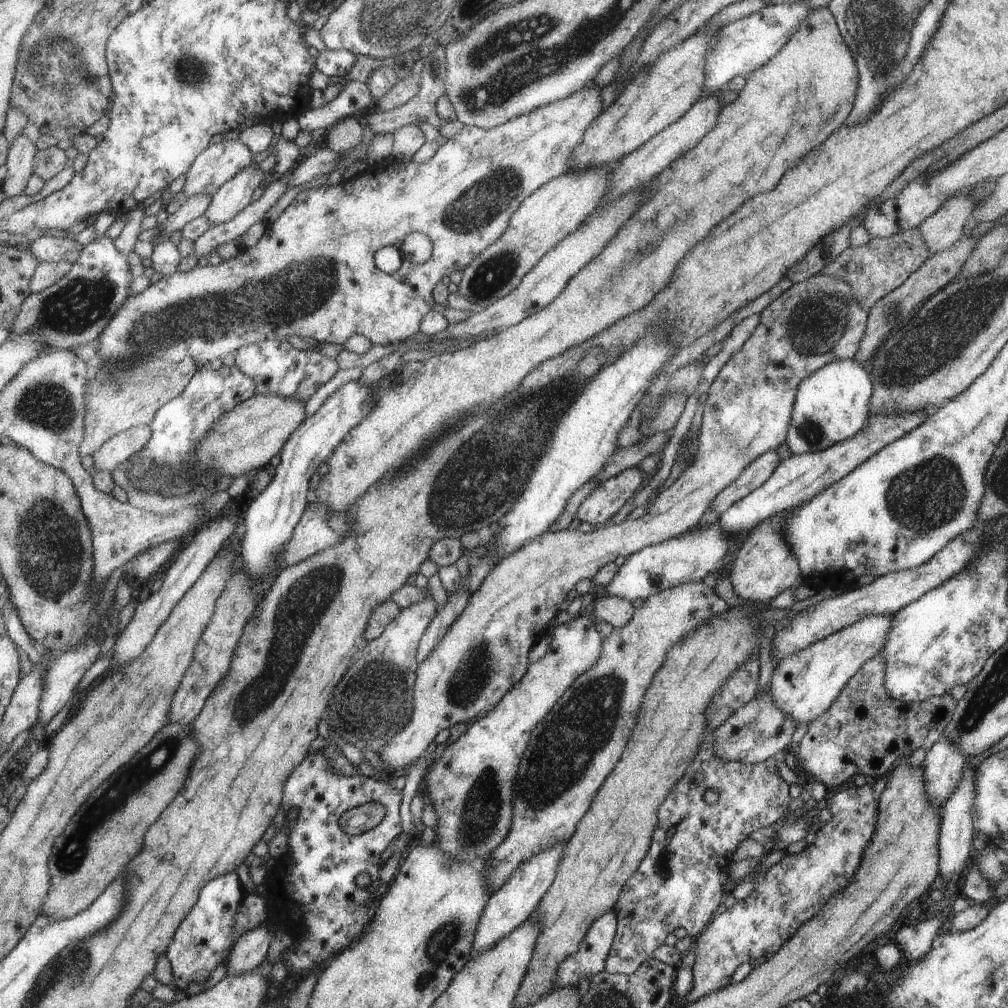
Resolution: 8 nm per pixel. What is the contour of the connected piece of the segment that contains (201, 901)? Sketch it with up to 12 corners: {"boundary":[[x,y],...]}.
{"boundary":[[236,873],[202,888],[165,953],[186,991],[228,958]]}

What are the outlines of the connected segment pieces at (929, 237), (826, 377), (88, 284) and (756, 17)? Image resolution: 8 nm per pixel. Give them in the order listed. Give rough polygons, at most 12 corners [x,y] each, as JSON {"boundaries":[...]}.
{"boundaries":[[[958,193],[919,227],[932,253],[964,236],[976,200]],[[854,358],[799,385],[786,444],[810,454],[867,427],[874,382]],[[106,230],[63,278],[32,293],[10,336],[44,351],[96,341],[127,303],[133,275]],[[806,2],[767,5],[718,30],[706,91],[764,67],[811,15]]]}

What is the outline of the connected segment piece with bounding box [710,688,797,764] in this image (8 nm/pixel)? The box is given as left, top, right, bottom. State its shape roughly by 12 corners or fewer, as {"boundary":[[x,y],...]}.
{"boundary":[[766,688],[710,736],[720,760],[787,752],[796,722]]}

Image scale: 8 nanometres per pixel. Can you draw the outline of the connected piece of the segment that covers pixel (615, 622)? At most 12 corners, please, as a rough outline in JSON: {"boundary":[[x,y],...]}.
{"boundary":[[591,600],[591,615],[616,628],[635,617],[630,600]]}

